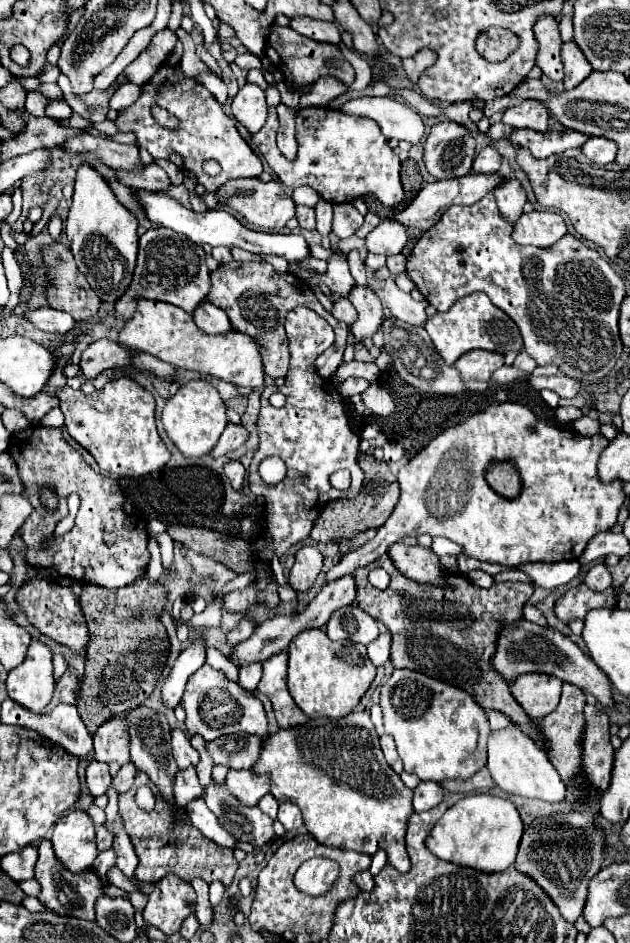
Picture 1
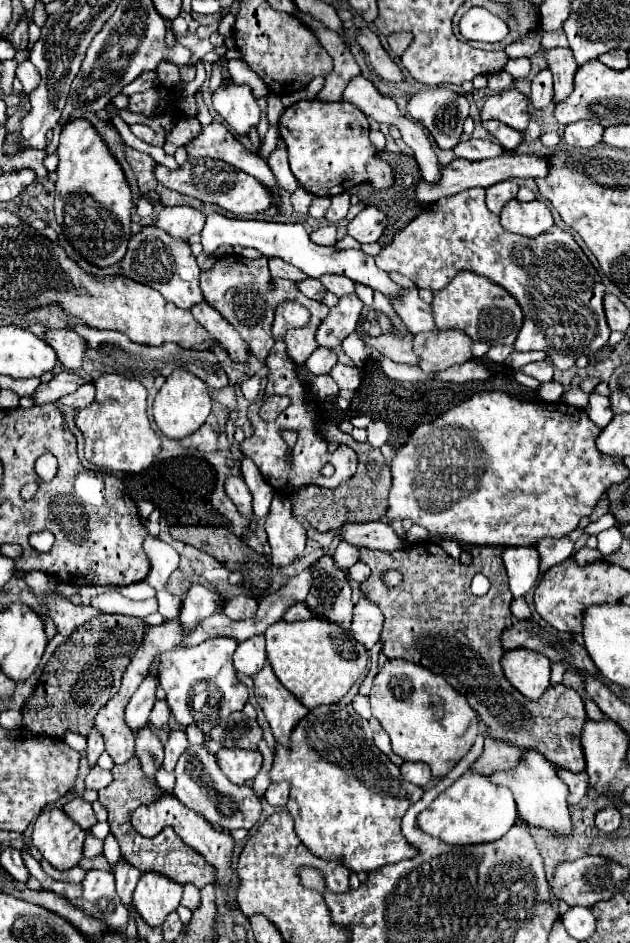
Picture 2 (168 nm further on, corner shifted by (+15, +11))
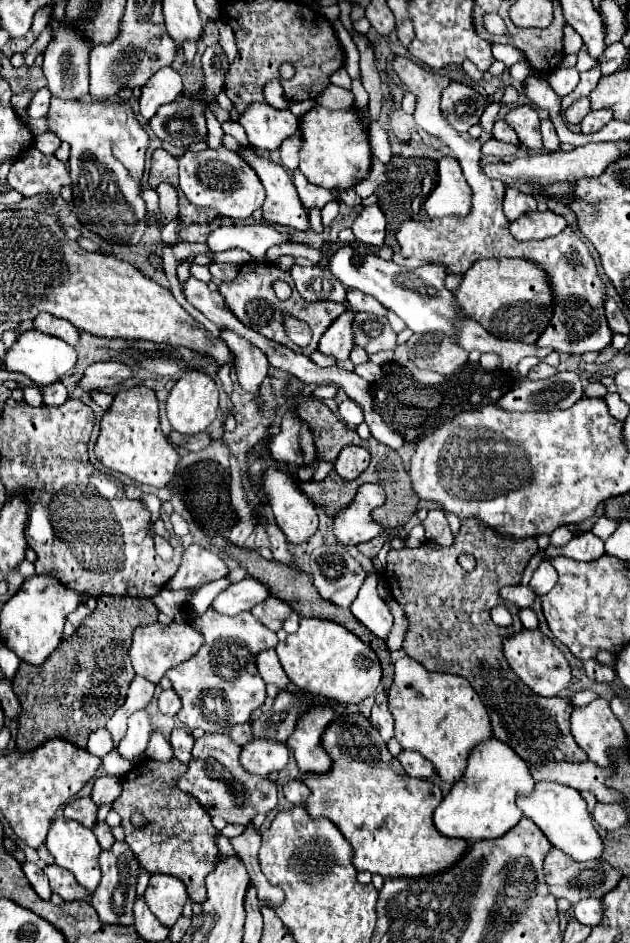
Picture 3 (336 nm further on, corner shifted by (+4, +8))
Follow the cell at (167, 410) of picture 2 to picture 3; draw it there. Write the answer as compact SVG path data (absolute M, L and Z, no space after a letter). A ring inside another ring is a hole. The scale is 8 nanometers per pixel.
M201 372L183 374L167 398L167 418L175 432L199 434L217 418L219 392L213 378Z

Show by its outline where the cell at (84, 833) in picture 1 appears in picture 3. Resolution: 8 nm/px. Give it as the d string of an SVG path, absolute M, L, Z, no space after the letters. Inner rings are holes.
M65 816L55 818L47 832L47 850L53 854L55 864L59 864L61 868L69 870L75 876L77 884L81 884L89 892L93 892L97 888L99 878L101 878L99 862L97 862L101 848L99 848L99 842L95 840L95 834L89 828L85 828L83 824L79 824L75 820L67 820Z

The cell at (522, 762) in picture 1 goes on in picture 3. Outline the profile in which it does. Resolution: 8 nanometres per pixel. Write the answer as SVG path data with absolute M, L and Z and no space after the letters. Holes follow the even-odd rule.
M537 782L531 794L517 798L517 806L529 820L533 820L541 828L541 832L547 836L547 840L555 848L563 850L567 856L571 856L575 860L601 858L603 844L601 844L597 830L593 828L593 818L589 816L587 804L581 798L579 790L567 788L567 786L561 786L555 782Z

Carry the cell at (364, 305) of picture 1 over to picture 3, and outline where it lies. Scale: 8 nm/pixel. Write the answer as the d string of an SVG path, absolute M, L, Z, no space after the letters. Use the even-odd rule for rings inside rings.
M347 308L319 340L319 352L335 356L337 360L347 360L355 346L353 344L353 318L355 318L355 312Z

